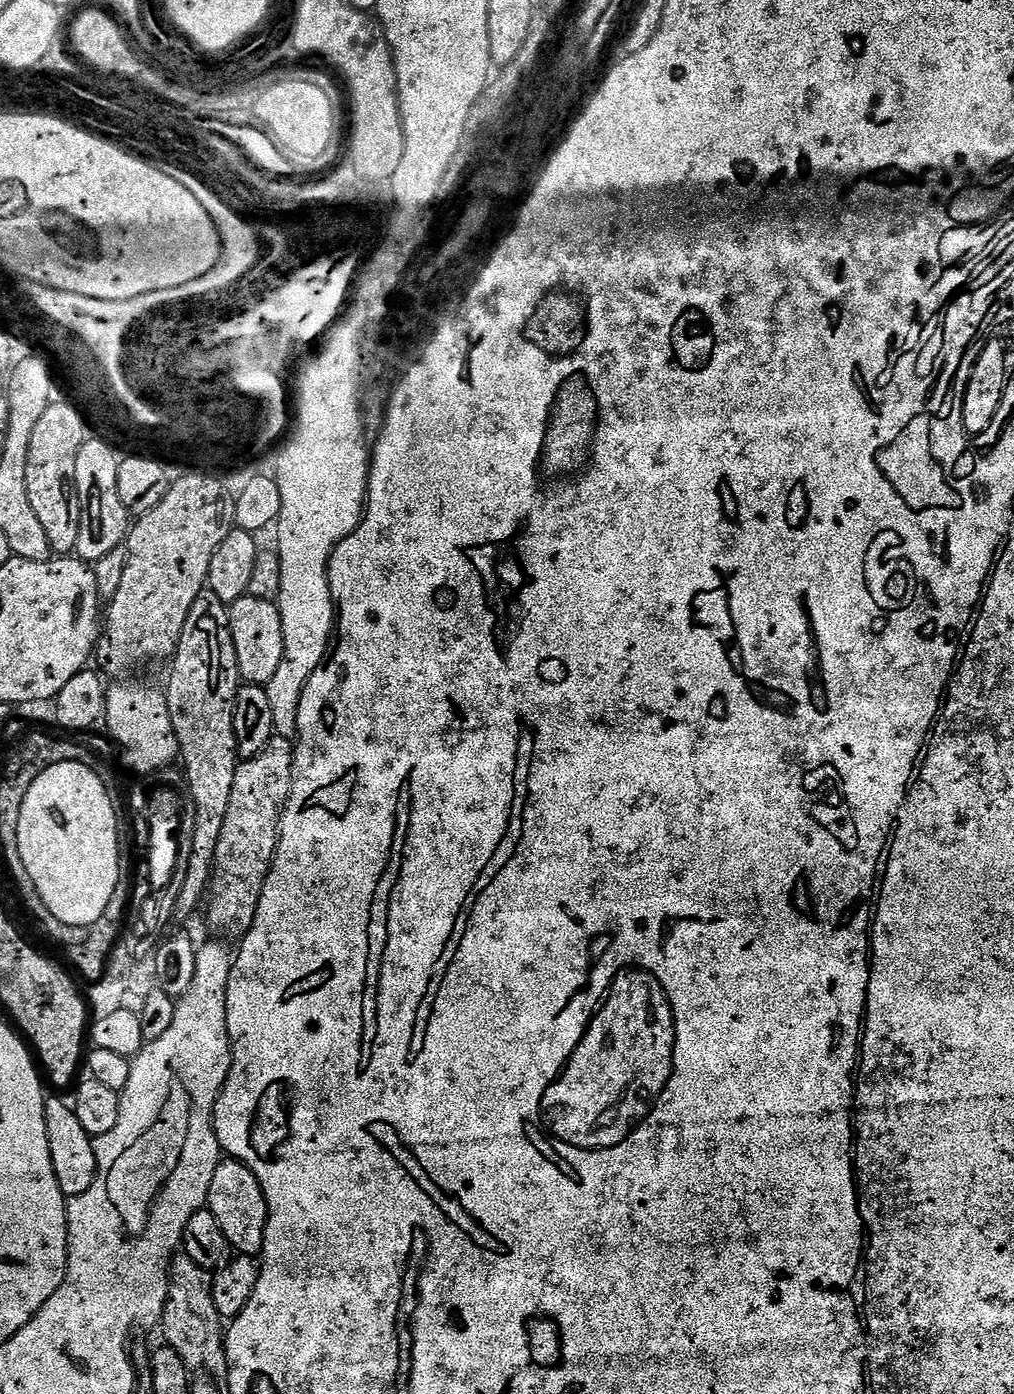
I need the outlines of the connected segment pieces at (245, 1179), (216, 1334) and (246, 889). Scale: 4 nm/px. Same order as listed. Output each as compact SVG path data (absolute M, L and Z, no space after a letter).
M231 1158L221 1159L218 1170L214 1170L214 1182L210 1182L206 1208L217 1219L233 1253L251 1258L259 1257L260 1251L264 1249L268 1207L258 1178L254 1178L254 1174L246 1165Z
M185 1254L173 1256L172 1263L168 1265L168 1301L162 1321L163 1343L181 1356L189 1370L199 1370L213 1378L220 1378L228 1371L228 1359L224 1353L222 1319L212 1298L212 1279L208 1270L196 1265Z
M275 735L262 754L237 763L234 790L230 790L230 806L226 809L222 838L218 838L210 895L206 900L208 924L224 936L243 938L254 922L258 898L262 898L262 886L278 846L280 819L290 798L295 757L293 741Z

